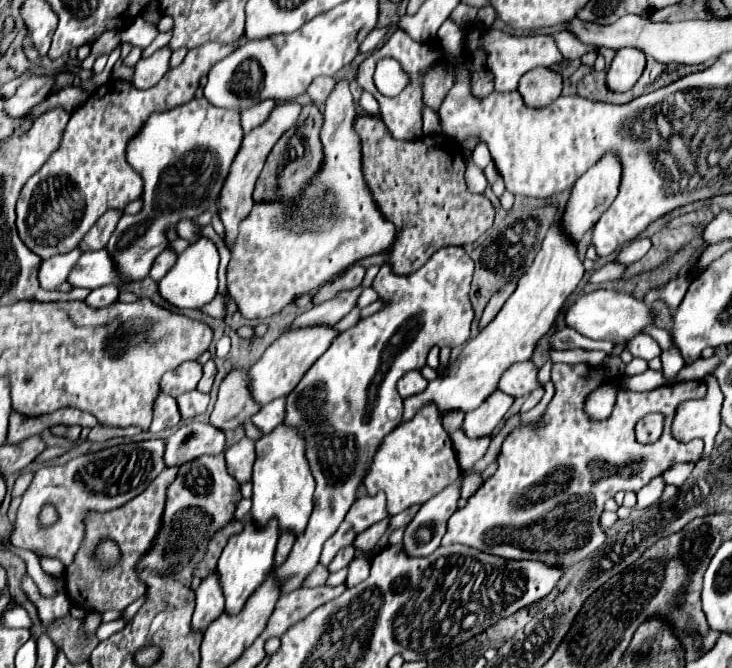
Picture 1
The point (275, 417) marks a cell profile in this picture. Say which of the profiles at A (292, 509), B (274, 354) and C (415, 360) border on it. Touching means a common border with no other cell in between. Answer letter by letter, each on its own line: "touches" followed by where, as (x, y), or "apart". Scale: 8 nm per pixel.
A: touches (273, 429)
B: touches (272, 400)
C: touches (285, 410)

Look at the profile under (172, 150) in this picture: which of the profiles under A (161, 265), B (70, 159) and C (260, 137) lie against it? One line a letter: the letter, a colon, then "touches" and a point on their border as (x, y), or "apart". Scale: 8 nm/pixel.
A: touches (154, 260)
B: touches (138, 132)
C: touches (229, 169)

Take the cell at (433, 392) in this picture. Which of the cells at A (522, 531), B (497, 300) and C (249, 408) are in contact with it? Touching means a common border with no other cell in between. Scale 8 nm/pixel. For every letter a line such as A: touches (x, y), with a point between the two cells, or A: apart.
A: apart
B: touches (501, 307)
C: apart

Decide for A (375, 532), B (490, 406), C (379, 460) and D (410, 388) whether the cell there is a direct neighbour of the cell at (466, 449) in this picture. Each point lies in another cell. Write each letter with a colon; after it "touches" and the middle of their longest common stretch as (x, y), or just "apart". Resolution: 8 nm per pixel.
A: apart
B: touches (473, 437)
C: touches (455, 452)
D: apart

